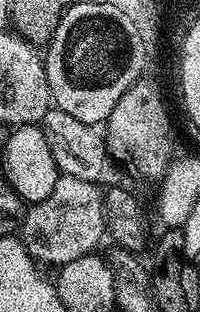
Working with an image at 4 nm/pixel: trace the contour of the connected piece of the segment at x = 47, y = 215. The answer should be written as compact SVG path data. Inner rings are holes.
M60 174L50 197L31 204L25 210L18 235L32 258L42 263L63 265L83 255L93 254L100 238L106 235L104 191L82 177Z

